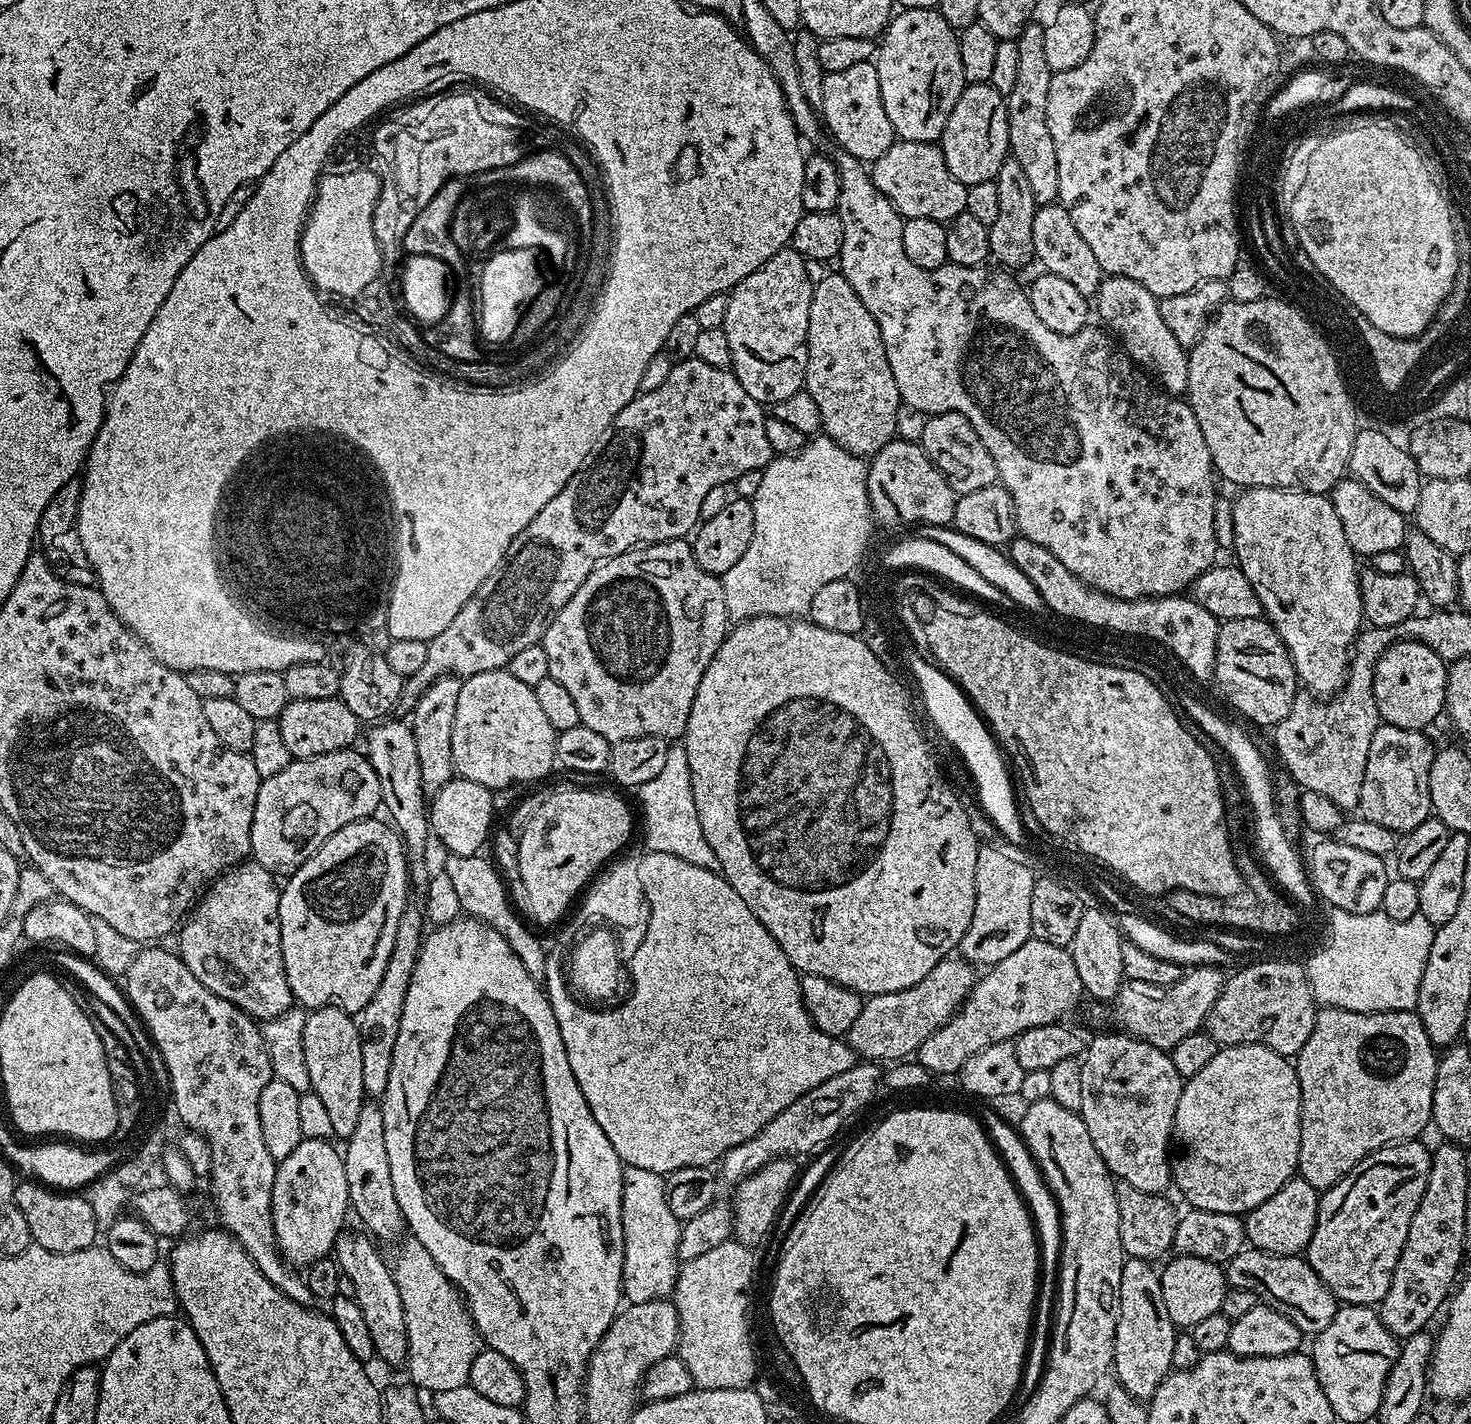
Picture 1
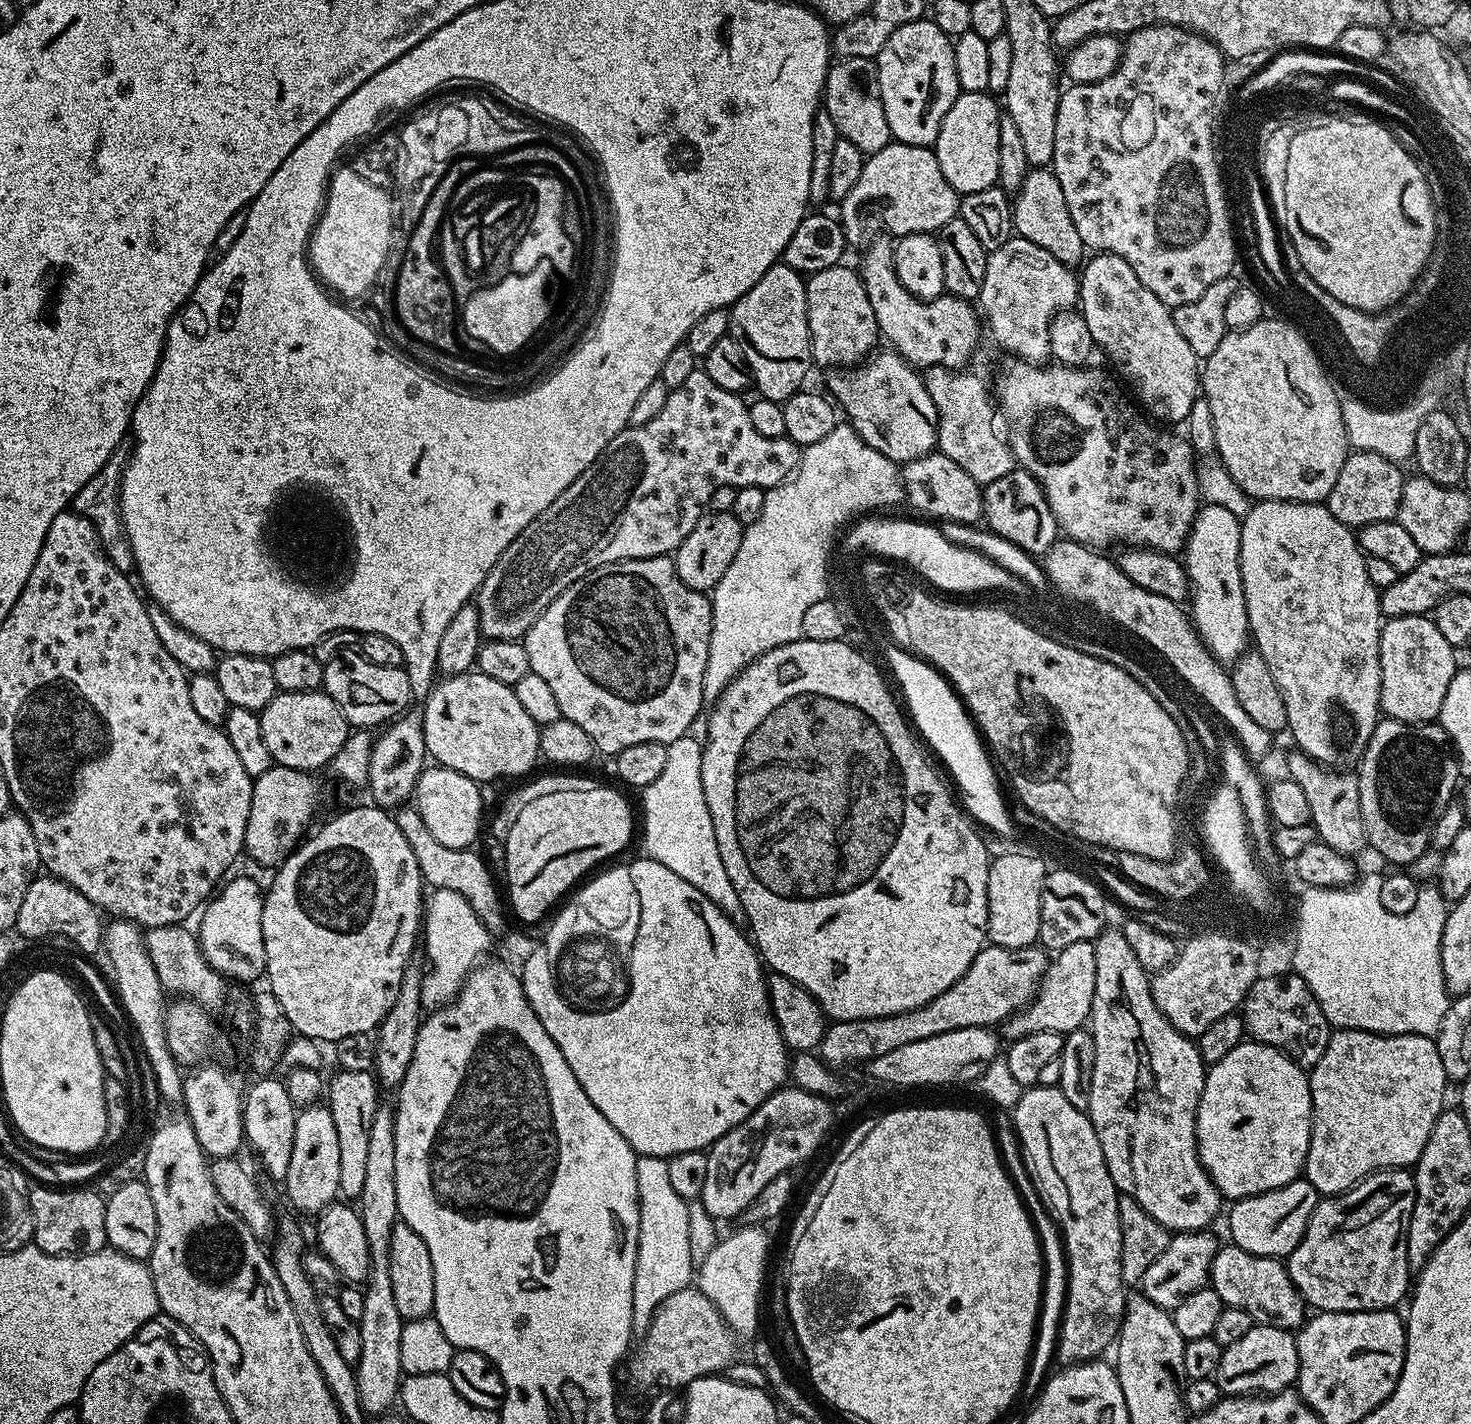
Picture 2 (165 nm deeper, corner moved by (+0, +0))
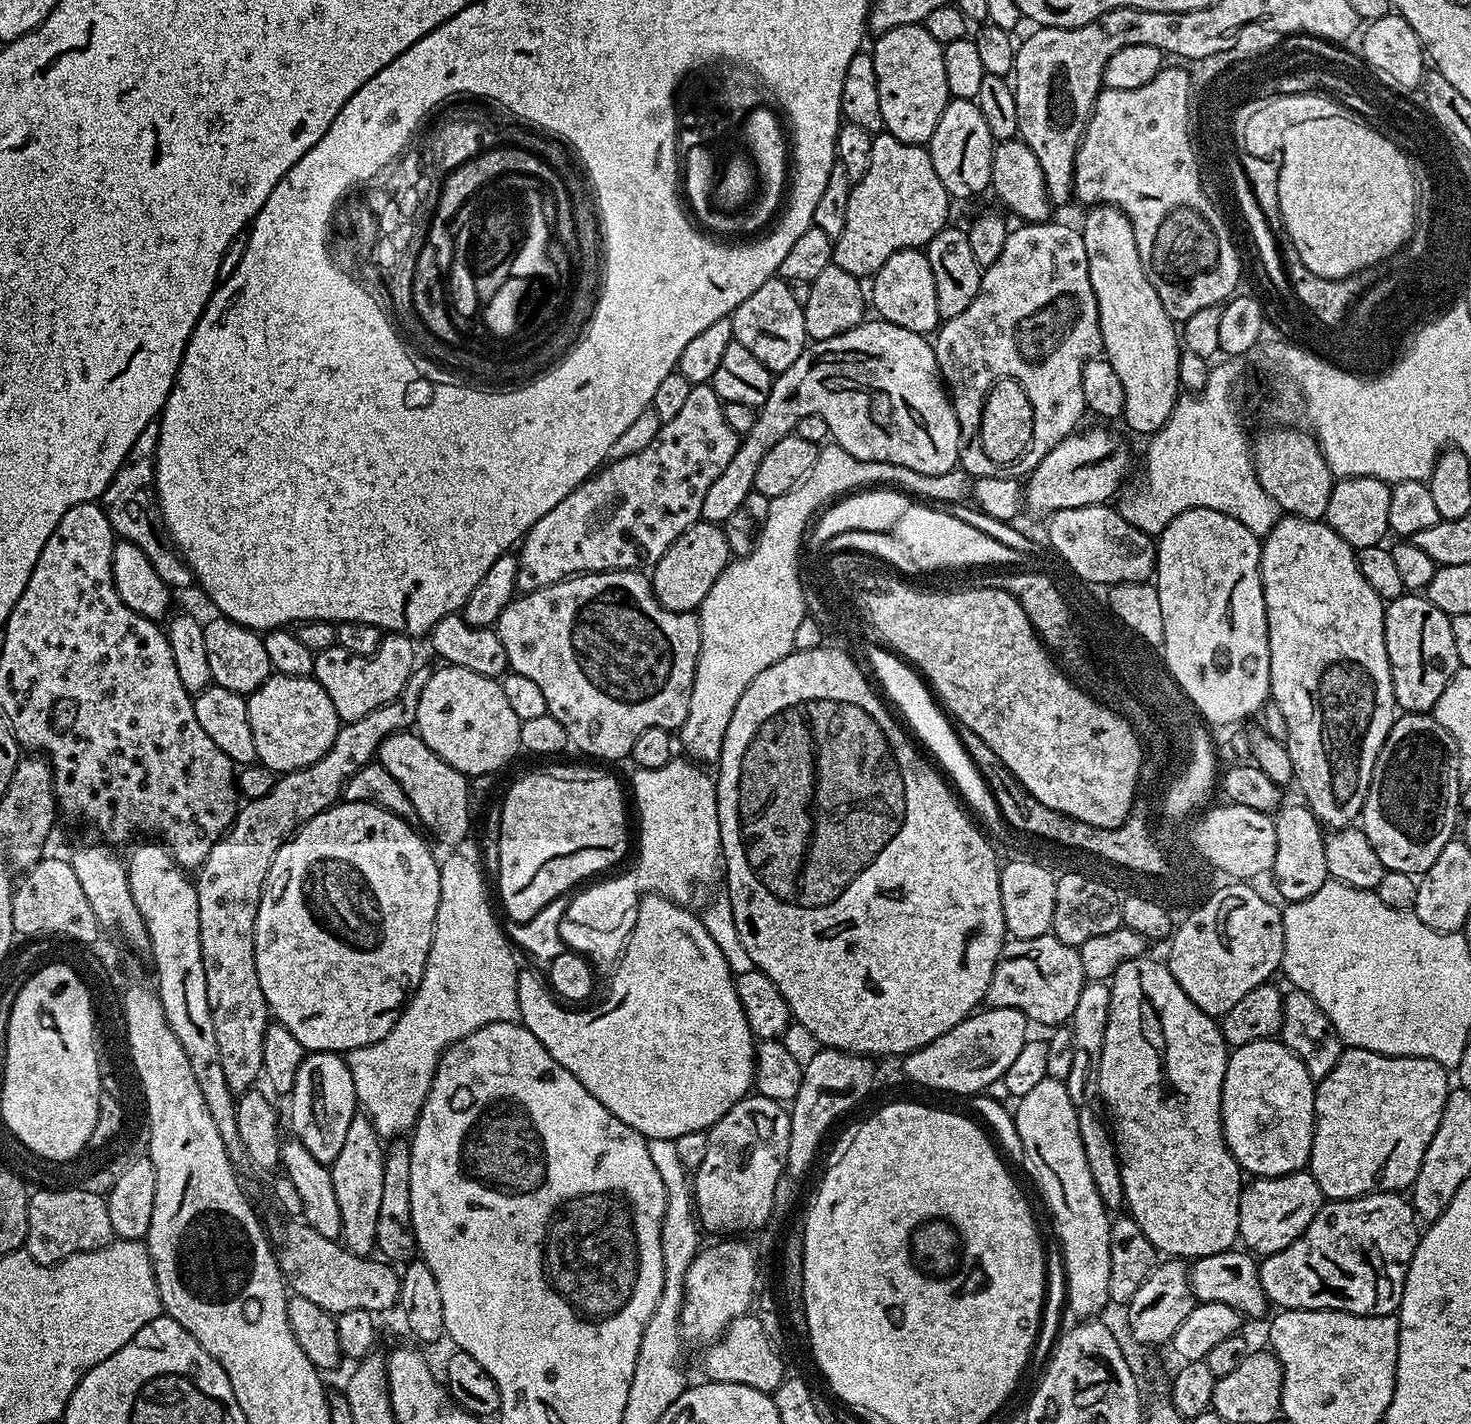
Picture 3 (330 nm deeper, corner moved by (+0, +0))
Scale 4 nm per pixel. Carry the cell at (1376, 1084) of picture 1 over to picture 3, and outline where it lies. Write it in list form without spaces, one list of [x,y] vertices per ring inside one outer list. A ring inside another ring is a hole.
[[[1345,1047],[1340,1053],[1334,1070],[1330,1070],[1330,1074],[1326,1074],[1326,1078],[1322,1078],[1316,1084],[1316,1129],[1312,1132],[1312,1153],[1308,1159],[1308,1168],[1312,1177],[1318,1182],[1325,1198],[1328,1200],[1353,1200],[1355,1196],[1369,1196],[1371,1192],[1400,1194],[1411,1189],[1412,1183],[1418,1178],[1418,1170],[1422,1166],[1426,1146],[1430,1146],[1430,1138],[1434,1138],[1434,1130],[1438,1130],[1438,1122],[1442,1122],[1442,1110],[1446,1106],[1446,1098],[1450,1091],[1448,1076],[1450,1076],[1449,1069],[1443,1068],[1430,1058],[1383,1056],[1370,1050]]]

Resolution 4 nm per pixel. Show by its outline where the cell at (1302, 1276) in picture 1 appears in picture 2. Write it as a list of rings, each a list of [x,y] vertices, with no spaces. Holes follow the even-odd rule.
[[[1235,1246],[1221,1247],[1212,1263],[1210,1286],[1227,1307],[1246,1310],[1255,1323],[1289,1330],[1299,1330],[1304,1326],[1304,1297],[1294,1286],[1287,1267],[1275,1256],[1250,1254]]]

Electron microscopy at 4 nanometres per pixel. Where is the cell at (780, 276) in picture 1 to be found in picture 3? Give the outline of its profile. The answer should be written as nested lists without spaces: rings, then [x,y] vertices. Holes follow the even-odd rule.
[[[773,278],[762,282],[750,298],[746,298],[732,313],[732,335],[762,366],[766,366],[772,373],[778,374],[798,359],[798,354],[809,343],[804,321],[804,305],[801,297],[792,293],[793,285],[783,278]]]

